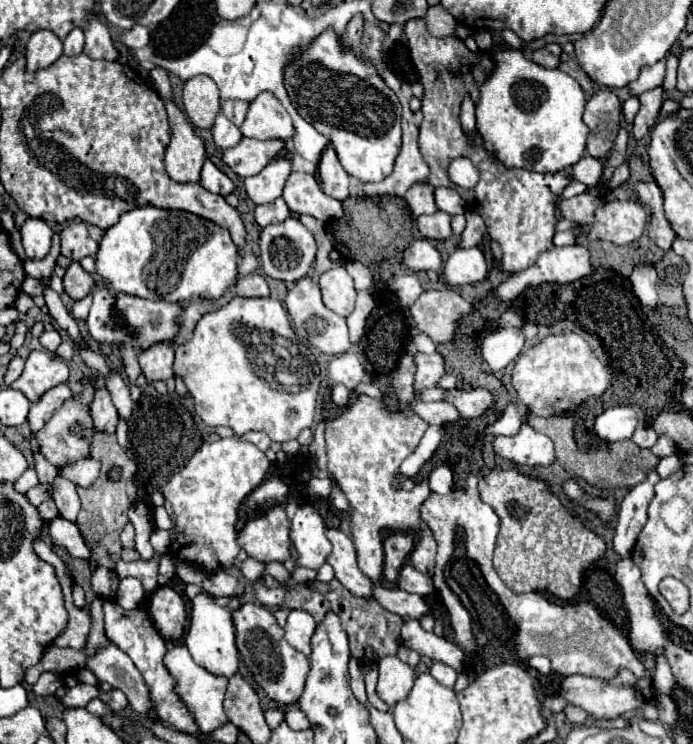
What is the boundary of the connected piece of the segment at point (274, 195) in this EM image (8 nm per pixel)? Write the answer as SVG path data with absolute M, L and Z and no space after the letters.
M275 160L269 166L265 166L257 176L245 178L245 190L247 196L255 204L269 204L277 200L283 194L285 178L289 178L291 164L287 160Z

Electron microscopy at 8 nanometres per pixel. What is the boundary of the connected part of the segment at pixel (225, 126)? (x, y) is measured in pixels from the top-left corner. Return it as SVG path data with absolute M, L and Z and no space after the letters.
M219 114L219 116L215 118L215 124L213 124L211 132L213 132L215 144L217 144L221 150L229 150L229 148L237 146L237 142L241 142L241 138L243 138L243 134L239 132L239 128L237 128L233 122L229 122L223 114Z

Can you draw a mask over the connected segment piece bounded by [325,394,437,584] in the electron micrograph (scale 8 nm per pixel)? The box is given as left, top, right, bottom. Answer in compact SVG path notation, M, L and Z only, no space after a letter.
M365 394L337 418L327 422L325 450L329 458L329 472L343 490L351 506L351 534L357 548L359 568L377 584L381 578L383 562L383 538L381 530L397 528L415 530L417 544L410 555L412 566L419 572L429 574L435 566L437 546L429 526L419 516L419 506L427 498L427 486L419 484L411 492L397 488L397 472L401 462L417 448L421 436L429 424L417 414L389 412L381 400Z

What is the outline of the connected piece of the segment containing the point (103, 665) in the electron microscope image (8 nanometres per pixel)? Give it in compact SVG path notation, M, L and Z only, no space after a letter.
M113 642L101 646L95 654L85 658L85 664L101 682L107 682L113 688L123 690L129 698L131 708L137 714L147 714L153 708L149 688L141 678L139 670L131 662L131 658Z

